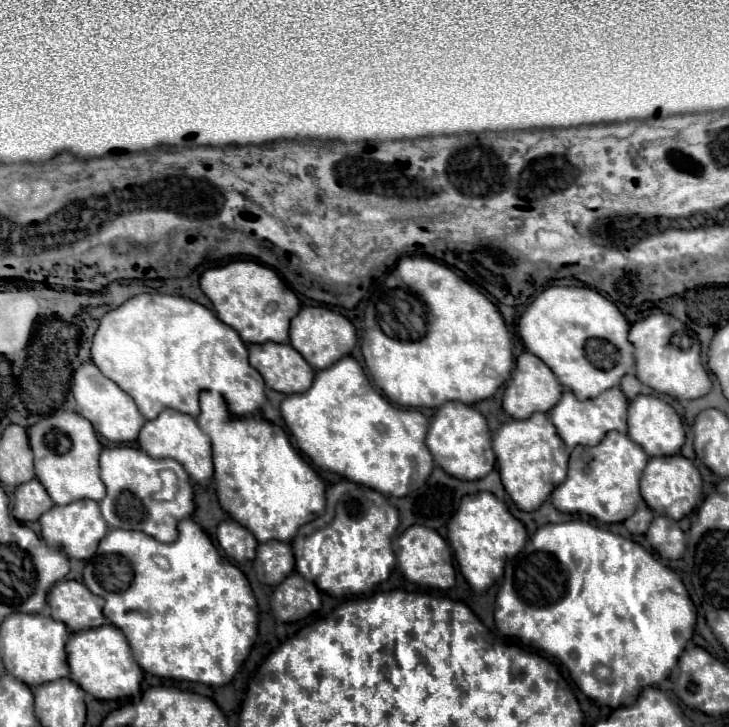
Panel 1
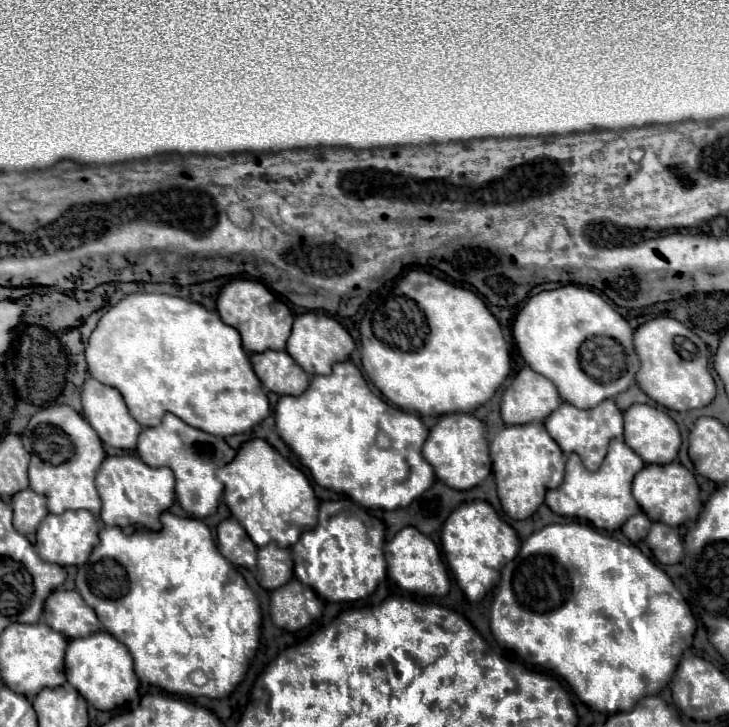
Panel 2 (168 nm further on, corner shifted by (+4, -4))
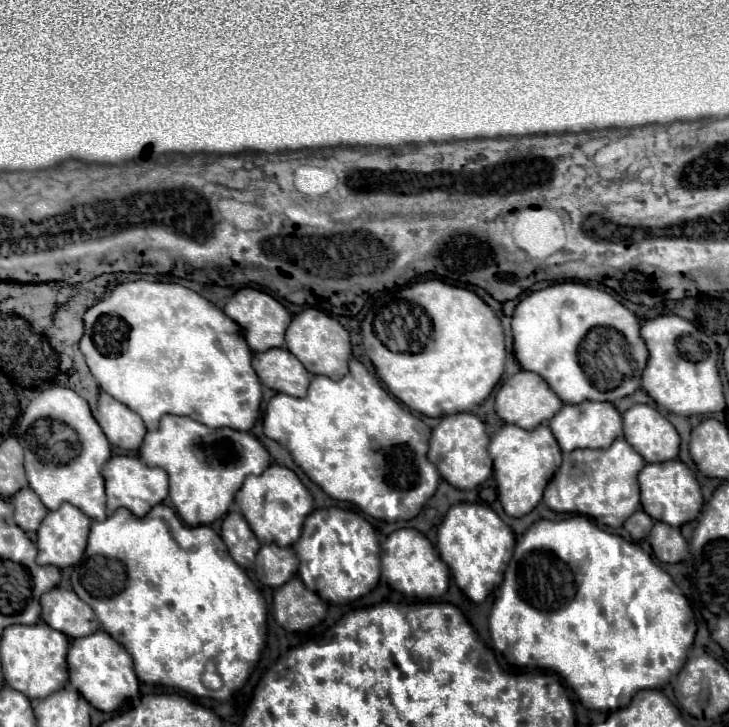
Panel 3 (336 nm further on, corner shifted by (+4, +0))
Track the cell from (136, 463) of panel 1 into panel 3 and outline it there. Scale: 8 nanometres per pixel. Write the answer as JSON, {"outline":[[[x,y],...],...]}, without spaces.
{"outline":[[[114,455],[102,469],[106,483],[106,507],[108,513],[114,513],[118,507],[130,509],[134,515],[144,517],[154,505],[162,503],[168,497],[168,475],[160,467],[148,467],[134,455]]]}

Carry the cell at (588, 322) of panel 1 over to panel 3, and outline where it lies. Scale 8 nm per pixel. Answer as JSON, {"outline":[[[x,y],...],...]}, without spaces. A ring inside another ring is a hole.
{"outline":[[[564,281],[550,285],[546,289],[530,293],[522,299],[512,317],[514,353],[522,369],[542,375],[550,389],[564,403],[582,401],[616,401],[620,397],[632,395],[640,387],[640,375],[648,359],[644,341],[640,339],[640,323],[634,313],[630,313],[620,301],[602,289],[588,287],[584,283]],[[590,323],[590,325],[588,325]],[[594,327],[608,327],[616,331],[614,355],[622,355],[622,383],[610,391],[588,389],[588,377],[578,363],[578,345],[584,335]]]}

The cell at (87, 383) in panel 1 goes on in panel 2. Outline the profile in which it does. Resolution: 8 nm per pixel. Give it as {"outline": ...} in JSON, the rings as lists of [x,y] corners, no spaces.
{"outline":[[[88,377],[84,383],[84,389],[82,389],[82,405],[84,405],[84,417],[96,429],[102,443],[116,447],[116,449],[136,449],[136,439],[138,439],[142,427],[128,413],[128,407],[118,391],[98,383],[94,377]]]}

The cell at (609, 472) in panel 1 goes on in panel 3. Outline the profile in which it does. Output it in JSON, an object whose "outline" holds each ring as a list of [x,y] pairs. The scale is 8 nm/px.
{"outline":[[[616,439],[608,449],[578,449],[572,451],[560,465],[558,473],[544,491],[544,503],[558,513],[580,513],[592,517],[606,527],[622,527],[624,521],[640,507],[638,471],[644,459],[626,443]]]}

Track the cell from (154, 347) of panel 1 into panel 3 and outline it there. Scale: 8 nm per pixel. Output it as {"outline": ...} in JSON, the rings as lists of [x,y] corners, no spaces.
{"outline":[[[132,281],[132,283],[122,283],[118,287],[114,287],[114,291],[98,301],[94,307],[90,307],[84,315],[84,323],[86,323],[86,333],[80,339],[80,351],[86,357],[86,364],[90,373],[94,375],[94,379],[98,381],[100,389],[106,391],[108,395],[112,395],[114,399],[118,399],[120,403],[128,405],[134,413],[138,413],[146,425],[148,431],[156,429],[160,423],[160,417],[166,413],[172,415],[186,415],[210,429],[218,429],[218,427],[230,427],[236,431],[250,431],[260,415],[260,403],[262,403],[262,385],[260,379],[256,375],[256,371],[252,369],[252,351],[244,339],[242,329],[238,327],[238,323],[234,323],[222,309],[218,309],[216,305],[212,305],[210,301],[206,301],[204,297],[200,297],[198,293],[178,285],[178,283],[152,283],[152,281]]]}

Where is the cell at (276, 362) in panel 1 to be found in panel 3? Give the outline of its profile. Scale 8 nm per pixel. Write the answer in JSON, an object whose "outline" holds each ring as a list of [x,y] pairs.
{"outline":[[[270,349],[264,353],[254,353],[252,365],[266,387],[294,397],[306,395],[310,373],[288,349]]]}

